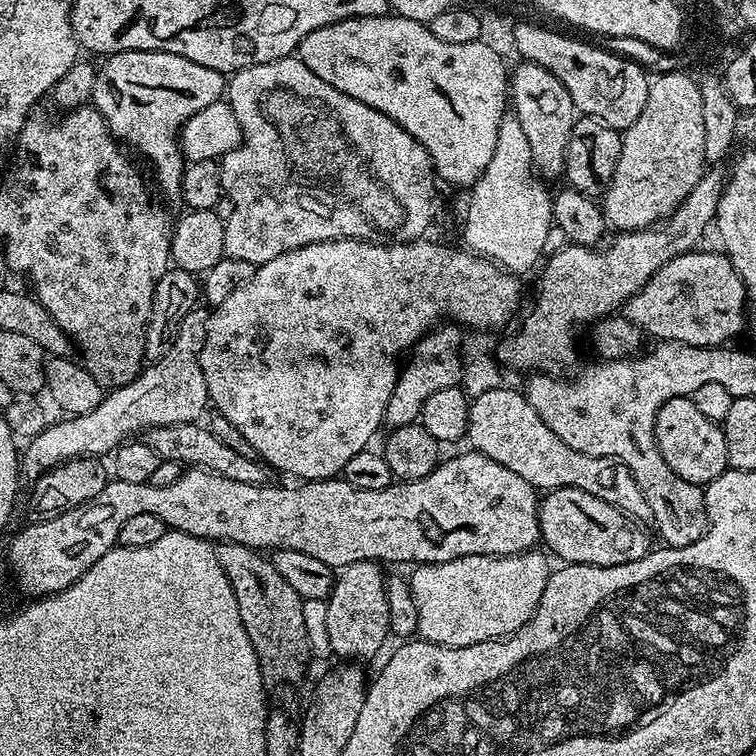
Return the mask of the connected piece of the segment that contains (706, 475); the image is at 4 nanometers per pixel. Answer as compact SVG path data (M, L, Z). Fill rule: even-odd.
M689 397L670 398L670 402L658 410L656 441L662 458L666 458L666 466L670 466L678 478L686 478L686 482L706 486L729 471L723 427L704 417Z

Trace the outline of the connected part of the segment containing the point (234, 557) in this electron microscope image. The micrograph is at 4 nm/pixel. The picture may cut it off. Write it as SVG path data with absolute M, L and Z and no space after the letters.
M229 540L215 545L218 562L234 590L242 626L250 637L250 646L258 654L258 666L265 689L296 684L308 668L308 616L304 613L306 601L278 574L271 559L261 549L242 546Z

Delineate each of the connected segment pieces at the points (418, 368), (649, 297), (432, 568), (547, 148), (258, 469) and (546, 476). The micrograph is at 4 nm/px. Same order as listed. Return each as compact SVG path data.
M444 322L427 332L410 349L410 355L396 377L396 385L390 394L390 402L386 402L383 427L391 430L419 421L422 406L426 398L430 398L430 394L435 394L438 390L457 387L462 374L461 355L462 332L455 323Z
M693 250L683 252L675 256L666 266L662 266L628 300L626 315L639 326L641 332L647 334L653 341L663 342L673 340L679 344L690 346L702 346L703 348L715 348L727 345L739 332L743 333L746 328L746 301L748 295L744 289L744 279L734 270L723 251L700 252Z
M533 550L520 552L517 556L463 556L441 564L415 565L411 569L410 583L418 602L419 639L461 648L511 636L532 617L542 598L542 590L546 590L550 575L547 559L549 557L543 551Z
M517 63L515 72L510 76L510 108L518 114L518 122L522 122L522 130L530 141L532 164L537 173L545 181L561 179L564 176L564 159L566 146L570 142L570 130L574 130L574 122L578 113L566 86L537 64Z
M203 423L174 424L172 426L154 426L143 433L144 443L149 444L161 460L173 460L188 468L205 468L207 472L217 472L222 478L230 478L234 482L246 482L250 486L267 484L274 476L273 469L269 468L259 458L246 458L243 454L222 442L218 434L214 434Z
M507 386L494 390L486 390L486 394L471 397L468 405L467 443L477 452L485 452L494 462L502 462L506 470L514 470L521 478L526 478L538 490L550 488L577 488L586 490L586 494L594 494L594 498L602 498L602 502L610 502L627 516L641 522L652 519L650 502L646 502L646 494L642 494L642 486L630 474L624 463L611 456L591 456L578 454L571 446L566 446L546 422L530 406L528 397L523 391Z

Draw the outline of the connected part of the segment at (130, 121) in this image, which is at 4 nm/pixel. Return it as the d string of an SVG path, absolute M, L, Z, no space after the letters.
M119 52L101 64L104 65L99 65L92 87L91 107L100 111L117 140L129 149L137 148L156 167L161 190L173 198L179 197L186 167L178 139L180 127L198 110L225 95L225 73L165 52Z

